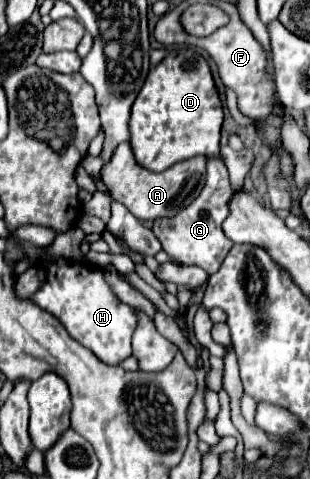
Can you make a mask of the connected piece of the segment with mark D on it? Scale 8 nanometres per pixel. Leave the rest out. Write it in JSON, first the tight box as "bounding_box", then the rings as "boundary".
{"bounding_box":[128,48,224,172],"boundary":[[[190,48],[172,50],[158,66],[154,66],[132,106],[128,130],[130,130],[130,146],[136,162],[150,172],[164,172],[176,162],[188,160],[198,154],[220,154],[220,128],[222,128],[224,112],[220,104],[220,96],[210,74],[208,62]]]}

